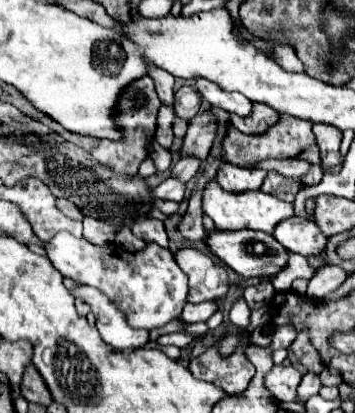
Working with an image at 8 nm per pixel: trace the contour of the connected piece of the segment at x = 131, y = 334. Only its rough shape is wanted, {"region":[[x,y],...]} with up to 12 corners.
{"region":[[95,287],[71,291],[95,313],[105,343],[139,349],[147,329],[133,329],[123,311]]}

